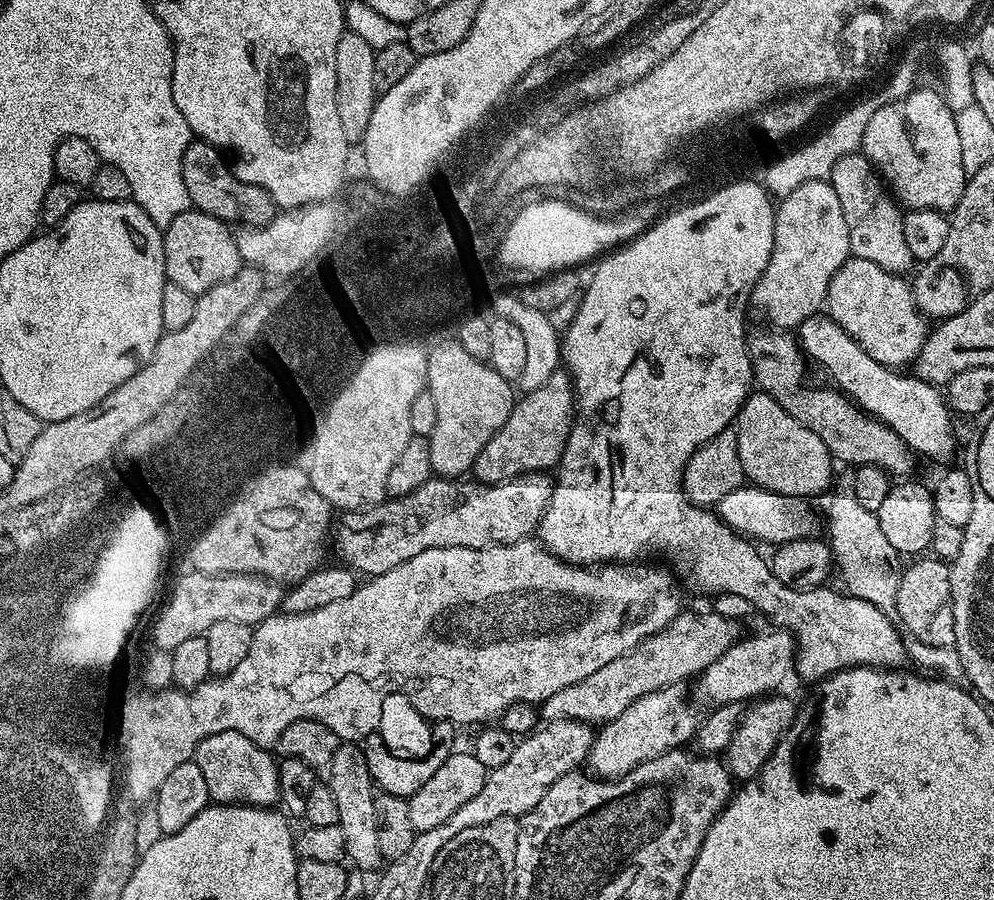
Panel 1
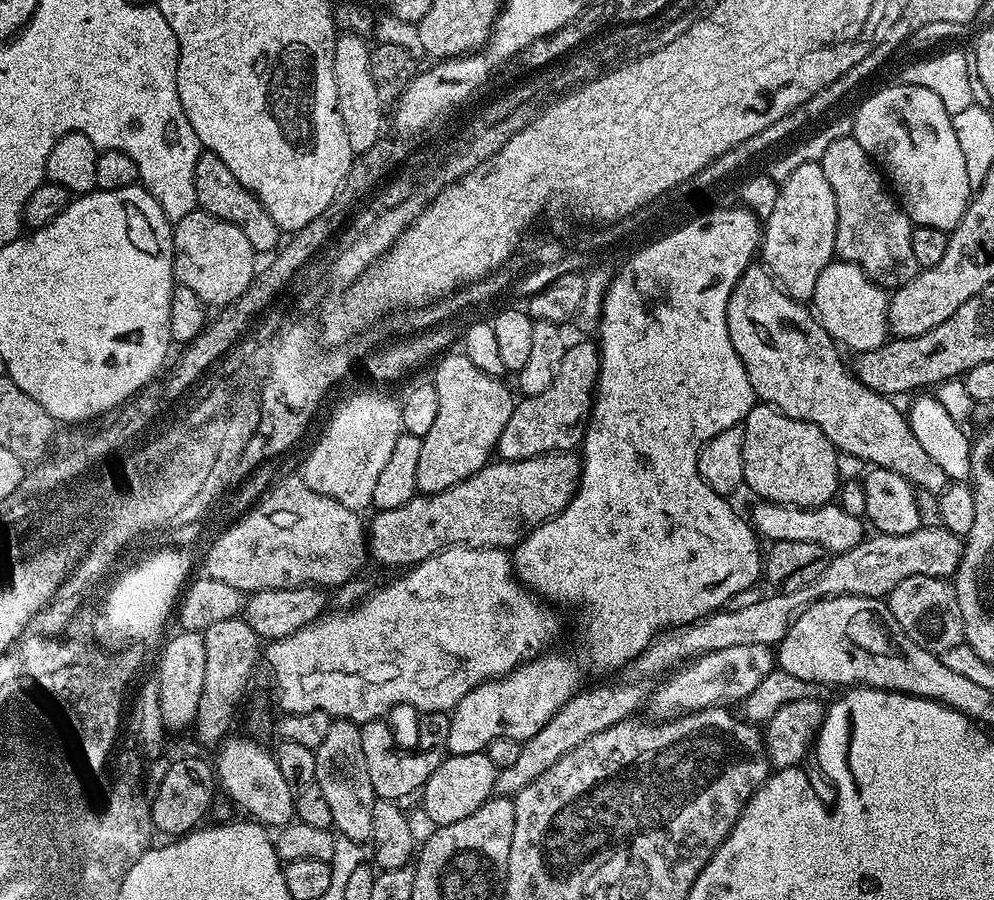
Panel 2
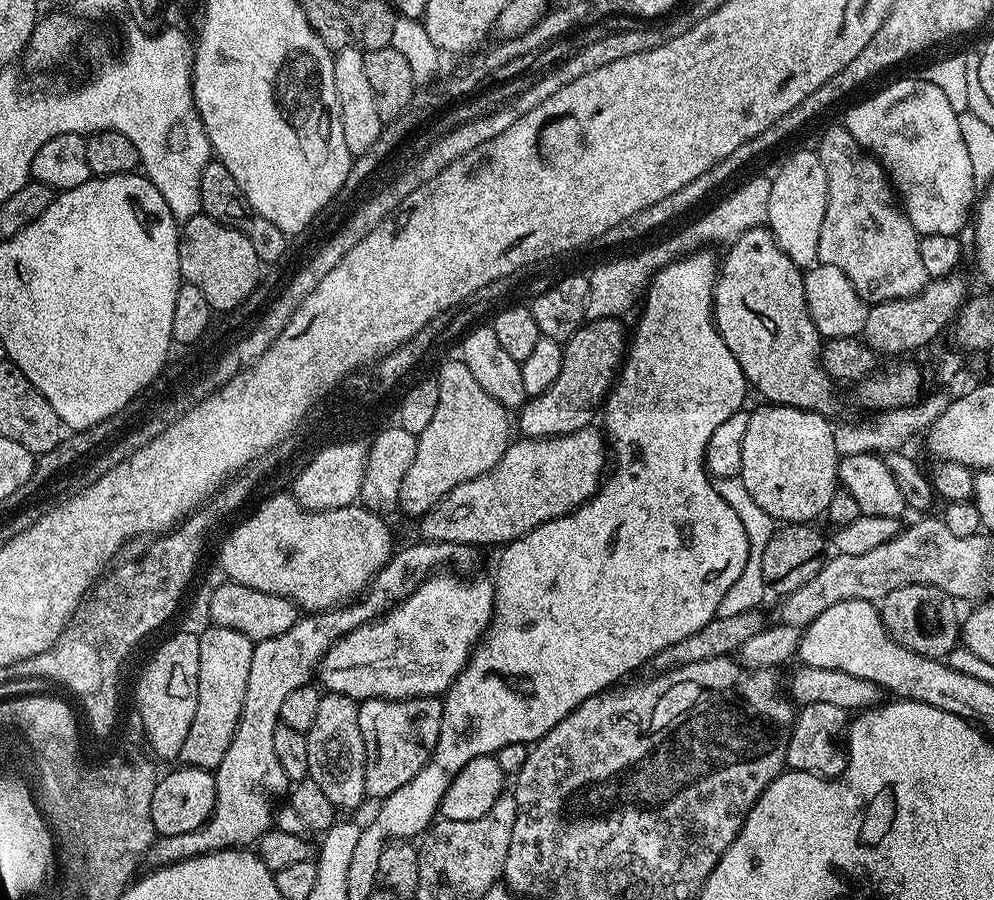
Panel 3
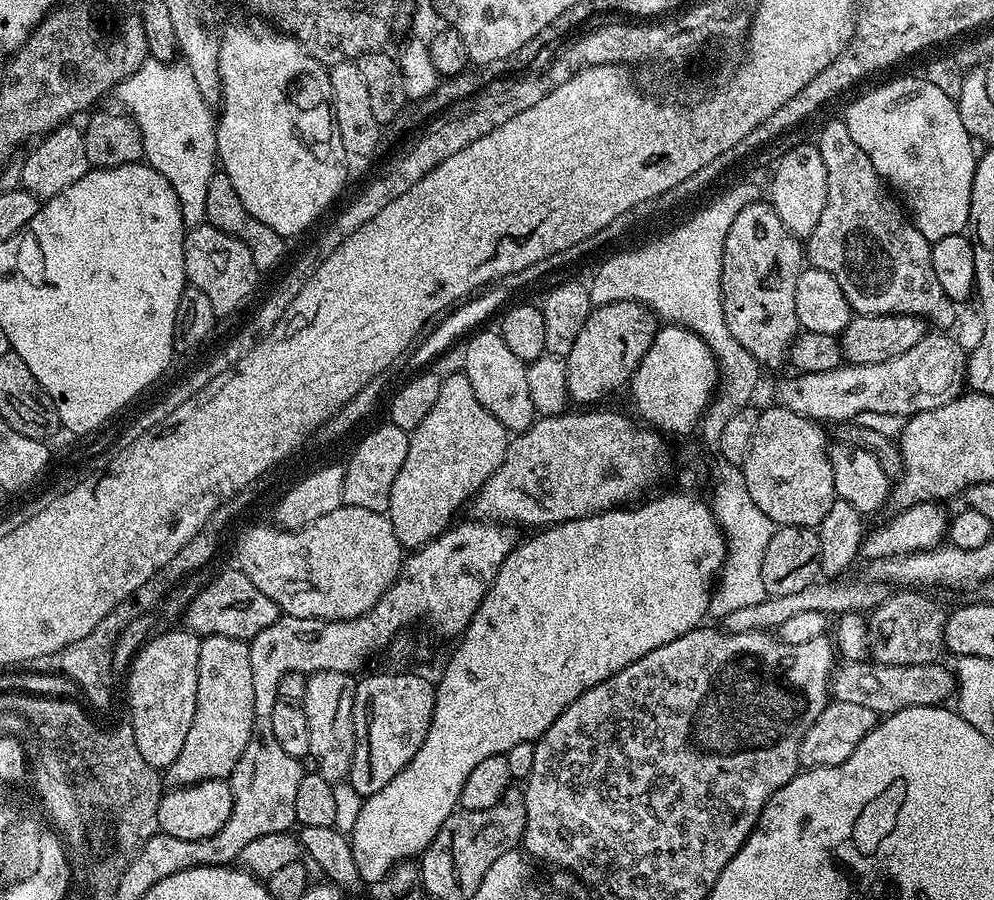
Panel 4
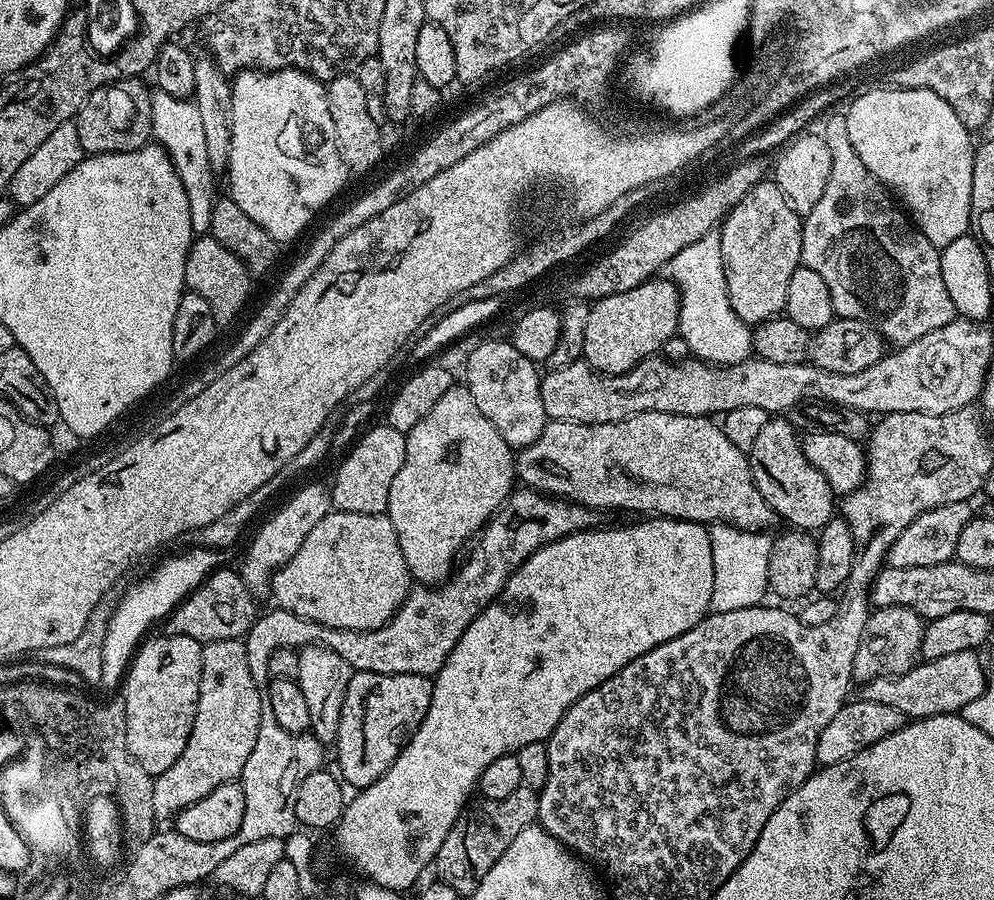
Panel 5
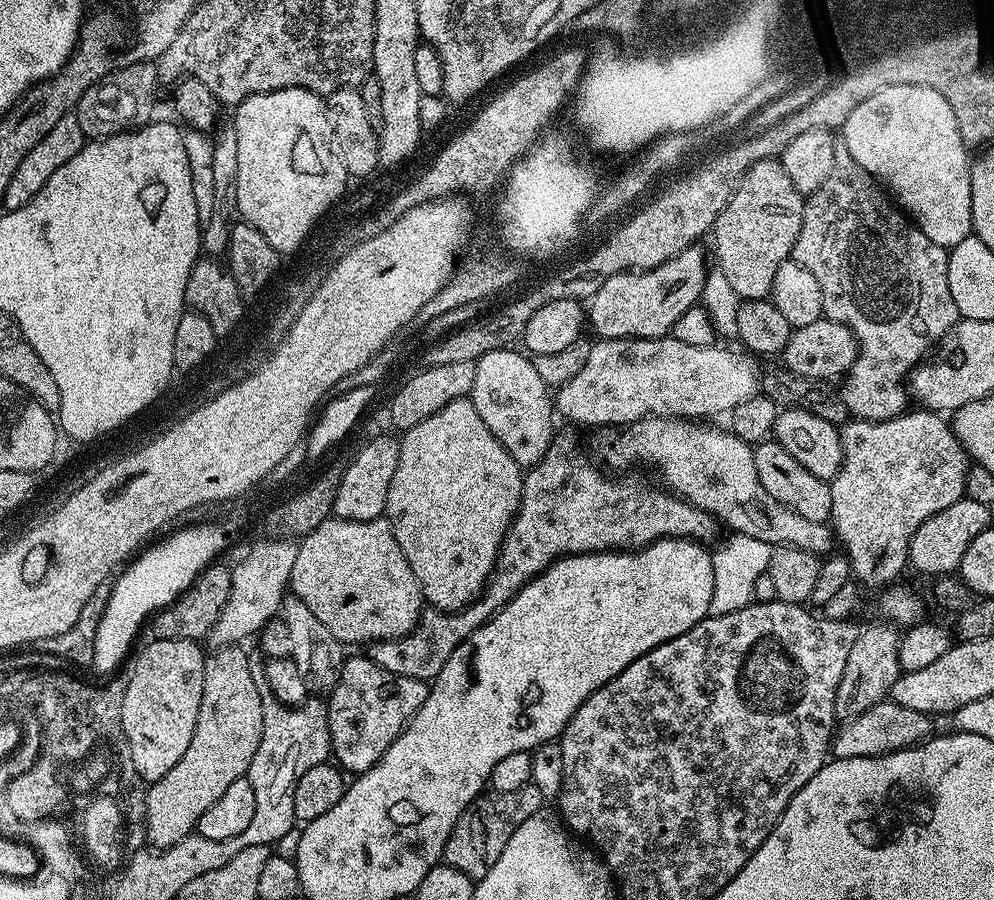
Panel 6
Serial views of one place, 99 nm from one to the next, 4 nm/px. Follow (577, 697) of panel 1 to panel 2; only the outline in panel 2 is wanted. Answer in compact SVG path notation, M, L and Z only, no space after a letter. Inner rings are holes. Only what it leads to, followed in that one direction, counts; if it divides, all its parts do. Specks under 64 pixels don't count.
M919 528L910 534L898 534L897 536L885 536L883 534L869 535L861 544L854 546L854 550L837 552L829 559L825 568L814 577L807 581L803 586L796 586L793 592L784 592L781 596L761 595L754 606L742 606L742 610L734 610L729 607L727 610L714 612L710 616L698 620L694 624L683 624L680 628L669 628L667 632L661 632L653 640L651 646L647 648L634 661L634 668L637 668L639 675L644 678L652 677L658 672L667 673L675 666L683 665L685 662L695 657L706 655L710 651L723 650L728 646L739 645L768 645L776 646L787 637L792 623L797 616L808 608L816 600L825 600L831 596L874 596L877 598L887 597L889 592L902 582L902 578L911 576L943 576L945 578L955 577L956 567L960 565L960 553L962 551L961 537L955 536L950 530L941 528Z

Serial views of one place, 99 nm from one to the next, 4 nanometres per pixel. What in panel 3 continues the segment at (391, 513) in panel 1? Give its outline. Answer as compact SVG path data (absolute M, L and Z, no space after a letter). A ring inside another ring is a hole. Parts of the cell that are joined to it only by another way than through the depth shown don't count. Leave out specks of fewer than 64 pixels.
M596 426L574 430L565 436L513 439L500 461L486 474L470 482L462 482L457 488L447 492L429 512L419 517L421 532L419 535L425 540L434 542L473 546L481 546L480 544L503 546L509 544L511 540L521 540L527 532L534 530L540 524L573 512L575 508L581 508L600 489L606 476L606 461L609 456L606 437Z

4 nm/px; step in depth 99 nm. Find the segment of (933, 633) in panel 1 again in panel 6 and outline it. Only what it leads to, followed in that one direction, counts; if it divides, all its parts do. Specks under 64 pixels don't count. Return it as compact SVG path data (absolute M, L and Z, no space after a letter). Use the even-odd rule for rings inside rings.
M879 623L868 624L865 628L863 625L856 633L850 658L846 658L846 670L842 670L842 682L838 682L838 694L834 694L837 721L852 720L880 703L891 693L894 682L902 674L898 662L901 633L891 623Z

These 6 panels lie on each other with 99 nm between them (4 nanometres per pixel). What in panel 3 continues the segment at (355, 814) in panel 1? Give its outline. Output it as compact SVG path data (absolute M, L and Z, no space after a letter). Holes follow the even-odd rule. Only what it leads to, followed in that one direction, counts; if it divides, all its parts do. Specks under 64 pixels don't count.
M337 692L321 695L318 715L314 726L308 731L306 754L310 754L308 779L318 782L318 786L337 810L356 808L366 800L366 746L362 742L362 730L358 726L357 701Z

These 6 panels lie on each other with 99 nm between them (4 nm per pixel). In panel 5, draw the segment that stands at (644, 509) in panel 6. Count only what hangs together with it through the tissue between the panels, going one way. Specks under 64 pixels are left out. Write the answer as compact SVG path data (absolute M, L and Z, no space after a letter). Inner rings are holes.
M531 490L513 491L504 507L480 529L471 545L472 553L463 557L464 565L453 571L450 579L439 586L414 586L404 603L388 621L388 656L408 656L410 674L429 678L442 670L466 626L506 586L506 582L542 546L566 538L572 532L587 532L597 527L597 513L581 504L545 496Z

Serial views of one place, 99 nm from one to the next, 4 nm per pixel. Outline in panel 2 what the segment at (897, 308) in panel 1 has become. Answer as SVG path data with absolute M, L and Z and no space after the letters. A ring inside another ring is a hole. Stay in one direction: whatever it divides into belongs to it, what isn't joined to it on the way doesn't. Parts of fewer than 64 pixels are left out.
M836 258L826 266L826 270L822 270L822 274L818 274L810 304L817 320L837 345L848 347L852 354L859 354L881 348L889 339L889 299L889 293L875 284L858 265Z

